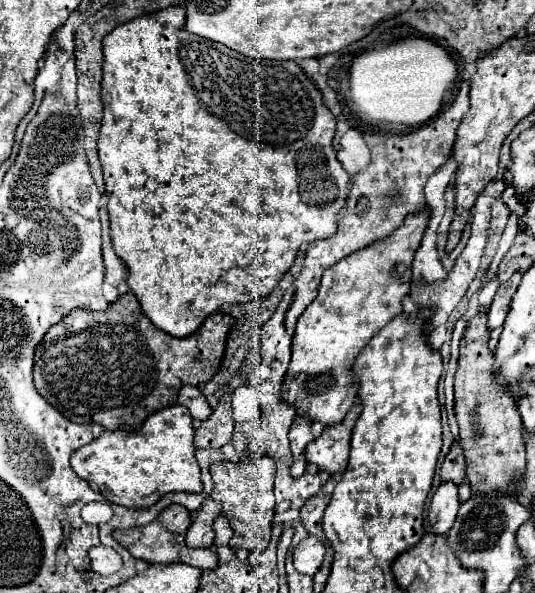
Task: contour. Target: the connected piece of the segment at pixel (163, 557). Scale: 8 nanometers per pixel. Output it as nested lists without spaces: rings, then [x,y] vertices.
[[[172,505],[168,509],[164,509],[152,523],[144,525],[144,527],[134,527],[128,531],[114,531],[114,537],[118,539],[120,545],[124,545],[132,557],[142,559],[146,563],[186,563],[192,567],[198,567],[200,571],[210,571],[218,567],[218,557],[212,549],[190,549],[184,543],[186,531],[190,527],[192,519],[190,513],[180,507],[180,505]]]

